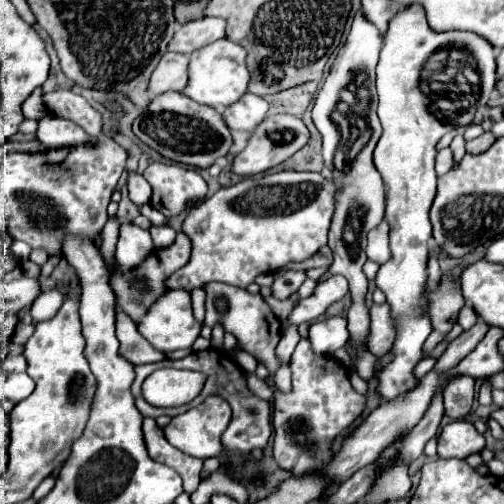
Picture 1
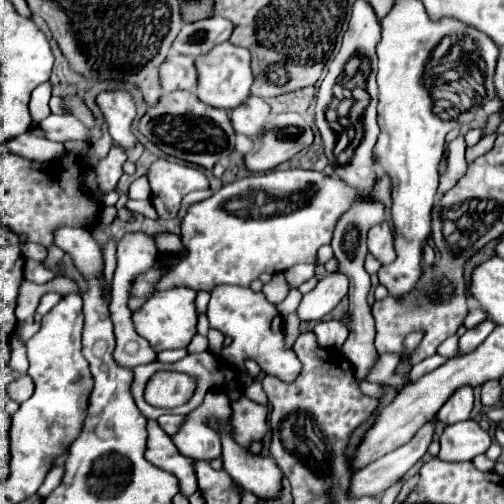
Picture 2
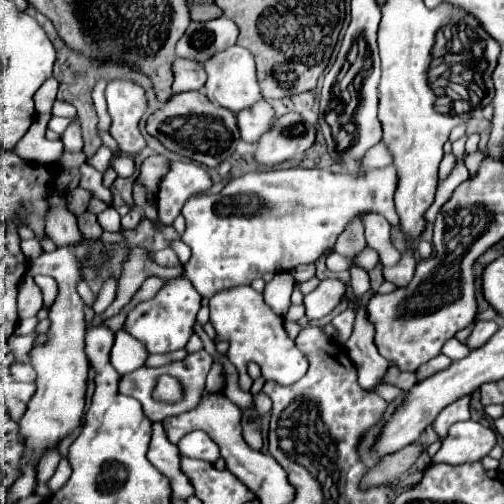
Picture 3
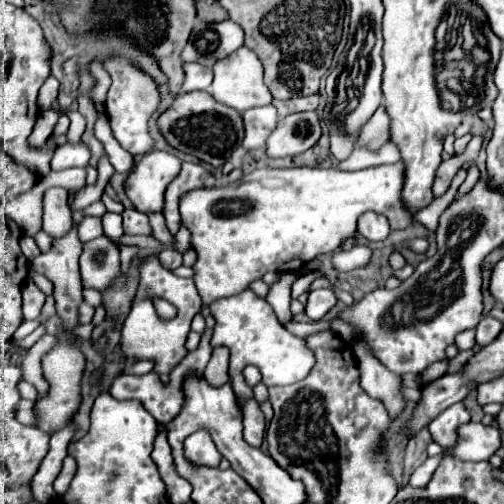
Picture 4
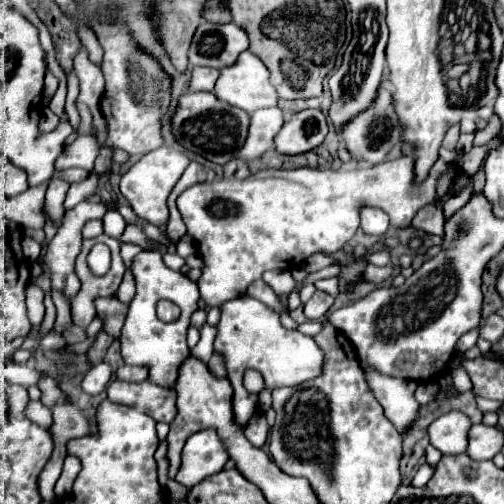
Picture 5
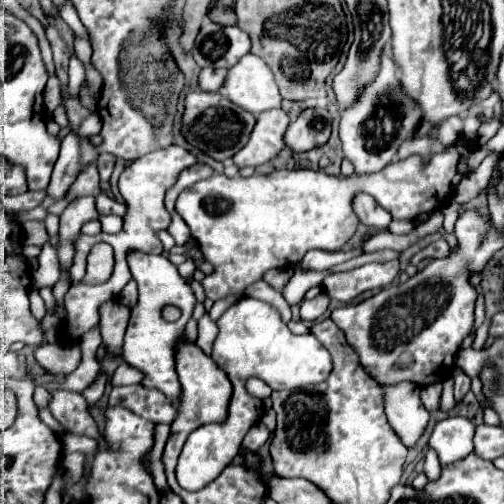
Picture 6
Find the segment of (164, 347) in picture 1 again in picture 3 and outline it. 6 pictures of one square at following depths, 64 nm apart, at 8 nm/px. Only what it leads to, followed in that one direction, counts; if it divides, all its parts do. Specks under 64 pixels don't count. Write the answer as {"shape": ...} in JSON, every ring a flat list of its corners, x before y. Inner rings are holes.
{"shape":[[170,278,150,302,140,302,128,314,124,330,130,336,136,336,136,340,140,340,144,348,148,348,148,354,176,352,186,346,200,308,201,296,192,286,192,282,184,278]]}

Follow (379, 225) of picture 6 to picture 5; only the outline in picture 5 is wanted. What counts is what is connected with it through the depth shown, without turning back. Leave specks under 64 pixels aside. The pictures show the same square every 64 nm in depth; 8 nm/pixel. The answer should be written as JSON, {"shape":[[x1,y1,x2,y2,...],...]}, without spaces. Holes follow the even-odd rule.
{"shape":[[364,206,360,208,360,226,366,234,374,234,374,236,384,236,388,232,388,214,380,208,372,208,372,206]]}

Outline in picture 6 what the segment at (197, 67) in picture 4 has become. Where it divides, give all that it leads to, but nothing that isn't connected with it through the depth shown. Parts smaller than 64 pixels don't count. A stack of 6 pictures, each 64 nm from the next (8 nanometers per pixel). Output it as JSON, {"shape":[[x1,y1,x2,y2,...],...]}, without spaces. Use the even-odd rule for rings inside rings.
{"shape":[[204,68,200,72,200,82,198,82,200,90,216,92,224,84,226,74,228,74,228,70,224,70,224,68]]}

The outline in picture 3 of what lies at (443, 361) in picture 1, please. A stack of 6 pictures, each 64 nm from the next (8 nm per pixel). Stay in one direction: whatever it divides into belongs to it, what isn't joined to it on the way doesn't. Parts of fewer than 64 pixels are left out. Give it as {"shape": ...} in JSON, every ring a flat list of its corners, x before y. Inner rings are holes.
{"shape":[[478,320,476,324,474,324,474,330,472,330,472,334,470,334,470,338,468,338,468,348,480,348,482,344,486,344,488,340,490,340,490,336,498,330,500,326,494,322,494,320]]}

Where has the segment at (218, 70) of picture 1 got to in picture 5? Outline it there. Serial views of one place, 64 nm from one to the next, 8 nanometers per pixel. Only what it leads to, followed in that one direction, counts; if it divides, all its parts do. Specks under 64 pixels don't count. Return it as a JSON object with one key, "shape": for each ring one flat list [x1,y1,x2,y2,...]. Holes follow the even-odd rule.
{"shape":[[250,50,242,52,234,66,220,70,214,94,248,114,278,104,268,68]]}

